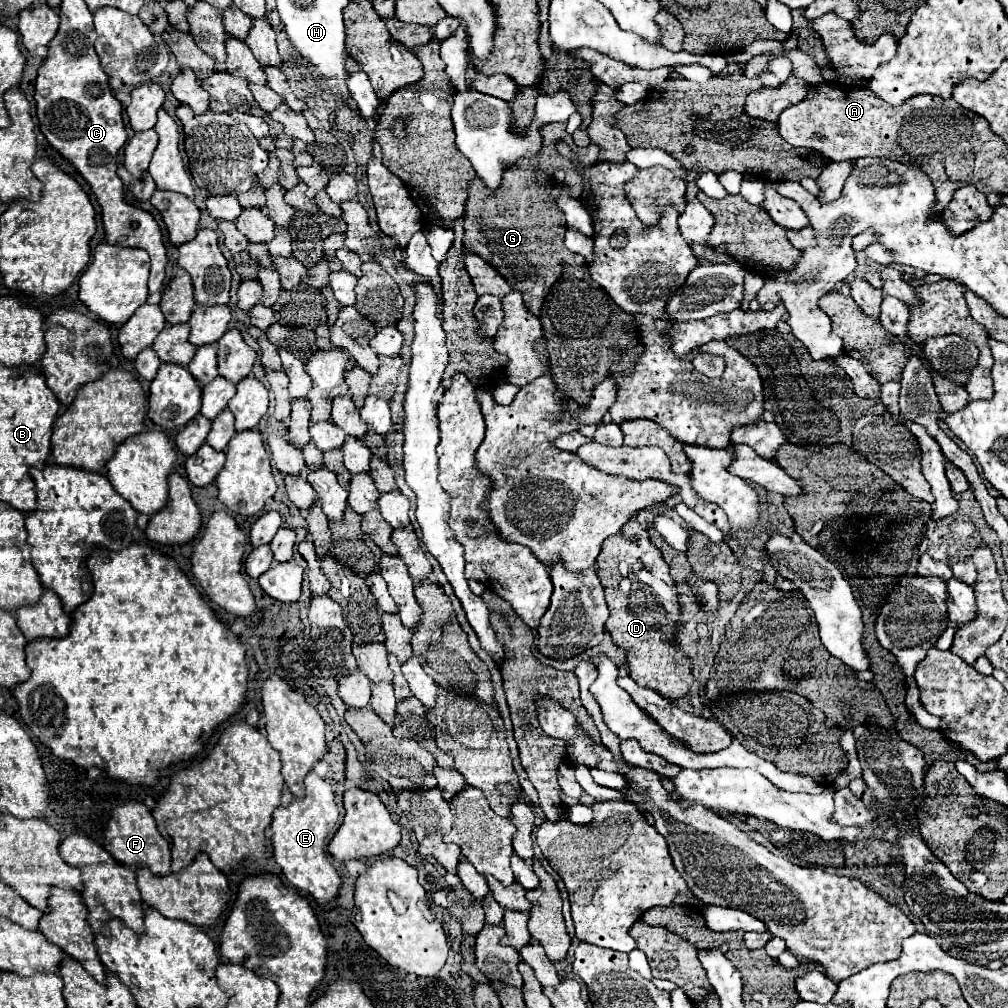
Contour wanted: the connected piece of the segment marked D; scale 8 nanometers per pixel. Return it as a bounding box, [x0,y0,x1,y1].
[596,517,694,699]

